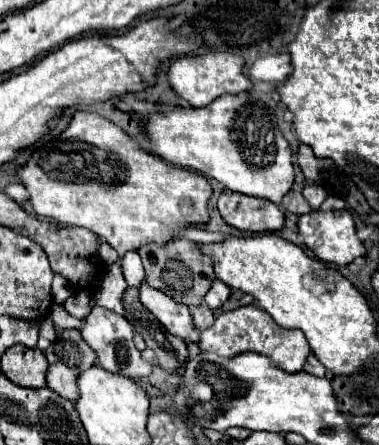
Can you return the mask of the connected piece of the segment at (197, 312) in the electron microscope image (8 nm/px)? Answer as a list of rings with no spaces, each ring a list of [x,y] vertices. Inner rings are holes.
[[[196,306],[192,310],[192,320],[194,320],[194,326],[198,332],[202,332],[206,328],[206,324],[210,326],[214,322],[214,312],[208,308],[208,306]]]

